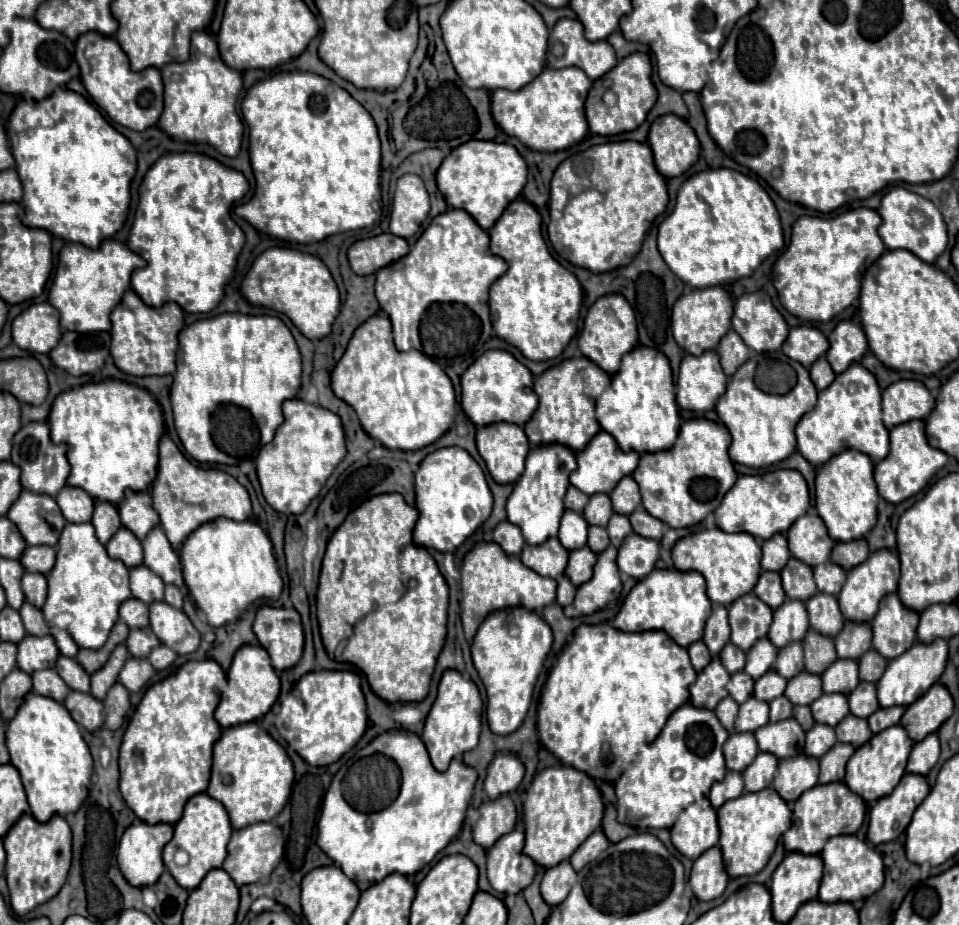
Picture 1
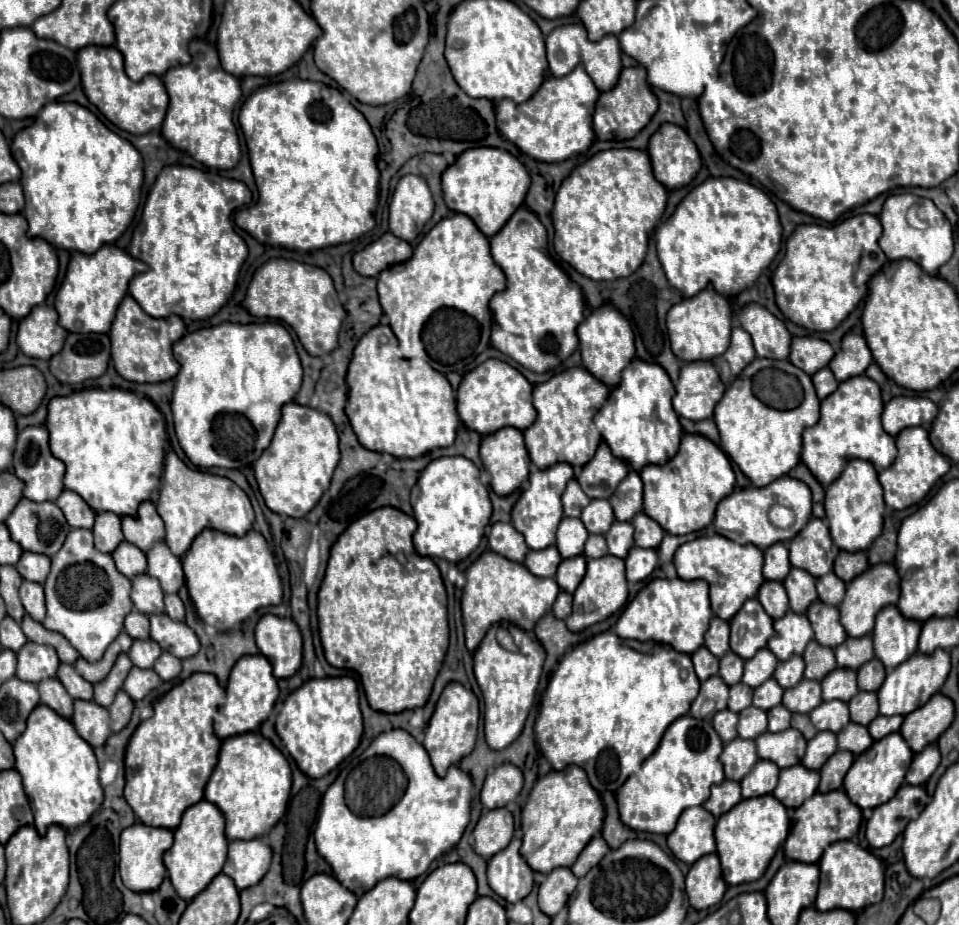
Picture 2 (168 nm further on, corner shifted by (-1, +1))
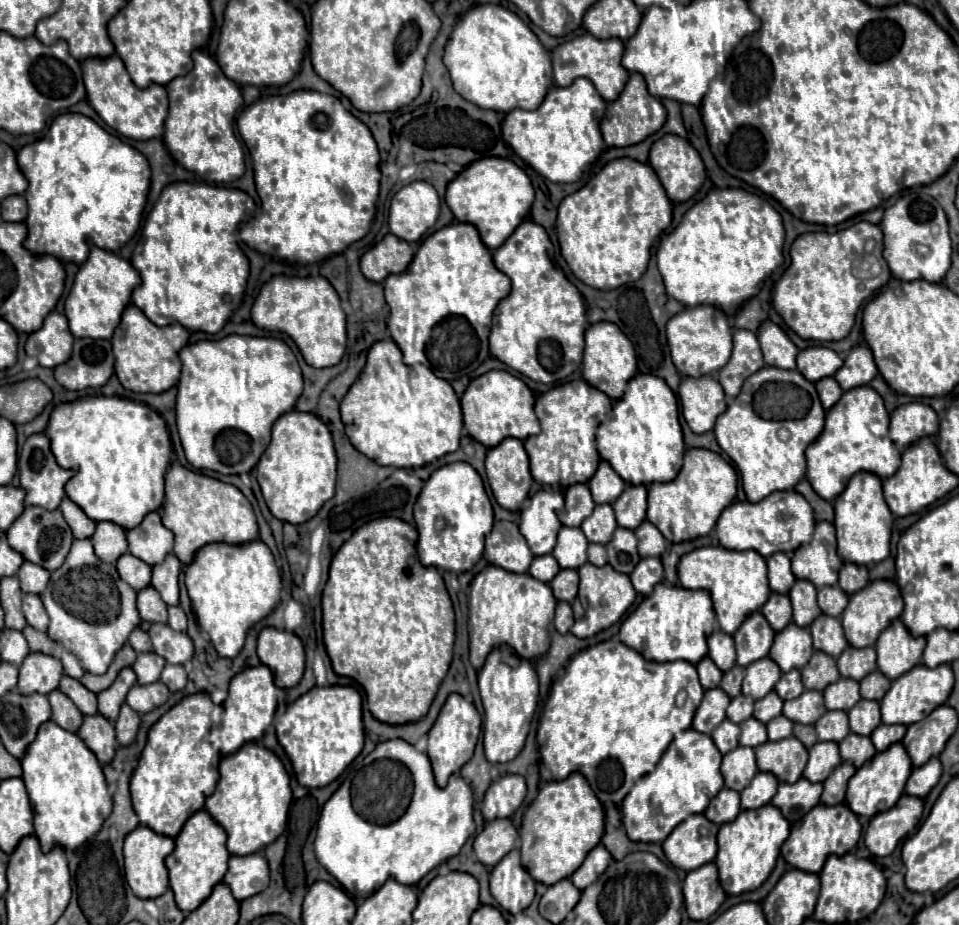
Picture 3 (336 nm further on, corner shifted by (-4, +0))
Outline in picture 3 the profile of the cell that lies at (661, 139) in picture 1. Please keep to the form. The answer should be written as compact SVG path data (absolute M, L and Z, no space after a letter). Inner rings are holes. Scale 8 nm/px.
M667 134L663 138L659 138L649 152L649 166L655 170L655 174L659 176L667 196L671 198L671 202L685 202L689 200L705 182L705 166L701 156L697 154L697 150L683 138Z

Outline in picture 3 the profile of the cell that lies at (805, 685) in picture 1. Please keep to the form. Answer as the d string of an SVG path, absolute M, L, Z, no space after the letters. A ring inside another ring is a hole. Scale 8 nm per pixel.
M805 690L799 698L783 704L783 716L799 724L815 724L825 712L827 708L823 704L823 694L817 690Z

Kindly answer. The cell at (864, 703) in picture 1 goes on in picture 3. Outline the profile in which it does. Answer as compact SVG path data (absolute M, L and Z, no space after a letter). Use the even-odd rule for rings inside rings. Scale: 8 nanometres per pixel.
M859 700L847 712L847 716L851 722L851 730L861 736L869 736L873 732L873 728L877 728L881 724L879 702L875 702L875 700Z

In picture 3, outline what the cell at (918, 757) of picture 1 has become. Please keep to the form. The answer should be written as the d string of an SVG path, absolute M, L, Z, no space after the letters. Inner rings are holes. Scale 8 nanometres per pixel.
M939 758L929 760L927 764L923 764L921 768L915 768L905 784L905 794L909 796L917 796L917 798L925 798L931 788L939 782L941 778L941 762Z

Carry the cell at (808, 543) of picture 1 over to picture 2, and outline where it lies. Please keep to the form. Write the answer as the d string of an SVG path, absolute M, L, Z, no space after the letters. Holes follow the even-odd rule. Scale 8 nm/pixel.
M812 517L806 527L788 543L790 563L808 571L812 577L822 577L832 571L832 563L838 555L834 541L830 539L828 525L822 519Z

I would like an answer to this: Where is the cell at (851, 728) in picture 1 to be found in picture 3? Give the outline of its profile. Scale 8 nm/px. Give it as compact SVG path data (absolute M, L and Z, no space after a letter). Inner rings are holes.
M853 732L839 742L839 750L841 750L841 758L849 760L855 768L861 768L861 764L865 764L865 760L873 758L877 752L867 736L857 736Z

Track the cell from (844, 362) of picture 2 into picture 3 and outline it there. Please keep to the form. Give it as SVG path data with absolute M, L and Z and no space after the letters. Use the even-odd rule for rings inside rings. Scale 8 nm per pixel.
M857 346L847 356L845 364L837 370L835 380L841 384L843 390L857 388L869 384L877 376L877 366L873 360L873 354L867 346Z

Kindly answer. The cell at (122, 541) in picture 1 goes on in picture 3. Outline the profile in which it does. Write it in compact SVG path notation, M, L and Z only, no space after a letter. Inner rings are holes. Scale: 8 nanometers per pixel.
M129 552L123 554L115 564L121 580L125 580L135 592L147 588L151 584L151 566L143 560L131 556Z

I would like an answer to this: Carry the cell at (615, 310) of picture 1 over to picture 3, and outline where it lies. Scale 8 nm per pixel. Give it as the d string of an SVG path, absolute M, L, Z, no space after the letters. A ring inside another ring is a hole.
M611 322L591 324L585 332L585 352L583 352L583 380L593 388L605 392L611 400L621 400L625 394L625 384L637 374L637 358L629 338Z

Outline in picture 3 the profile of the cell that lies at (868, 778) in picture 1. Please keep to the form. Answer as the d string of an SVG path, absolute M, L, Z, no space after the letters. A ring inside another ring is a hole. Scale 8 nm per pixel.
M901 742L889 746L885 752L879 752L873 756L873 760L867 760L855 776L849 780L847 786L847 806L857 814L857 816L875 816L877 812L885 812L897 804L897 800L903 796L905 782L911 774L911 762L909 756L903 748Z

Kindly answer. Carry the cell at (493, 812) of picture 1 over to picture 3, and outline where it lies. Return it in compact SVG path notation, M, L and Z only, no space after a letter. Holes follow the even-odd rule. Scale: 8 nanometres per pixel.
M499 818L485 824L483 832L473 842L473 850L481 864L495 866L507 852L513 850L515 840L517 840L517 830L511 824L511 820Z

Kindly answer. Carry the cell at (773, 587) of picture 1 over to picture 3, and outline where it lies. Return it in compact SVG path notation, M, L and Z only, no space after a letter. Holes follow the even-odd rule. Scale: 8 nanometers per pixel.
M773 592L765 602L765 606L761 608L761 612L775 632L781 632L785 624L791 624L791 602L789 602L789 596L785 594Z

